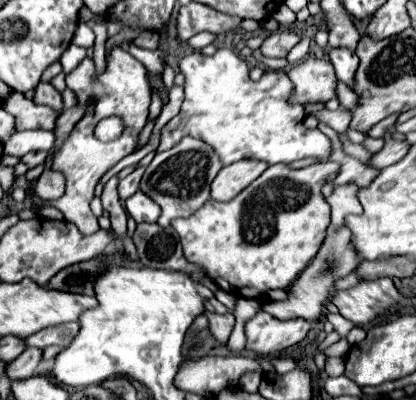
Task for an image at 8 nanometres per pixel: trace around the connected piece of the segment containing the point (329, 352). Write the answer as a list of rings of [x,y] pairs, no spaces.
[[[340,339],[337,343],[334,343],[327,347],[323,353],[327,357],[337,357],[344,356],[348,350],[350,349],[350,345],[346,342],[346,339]]]

